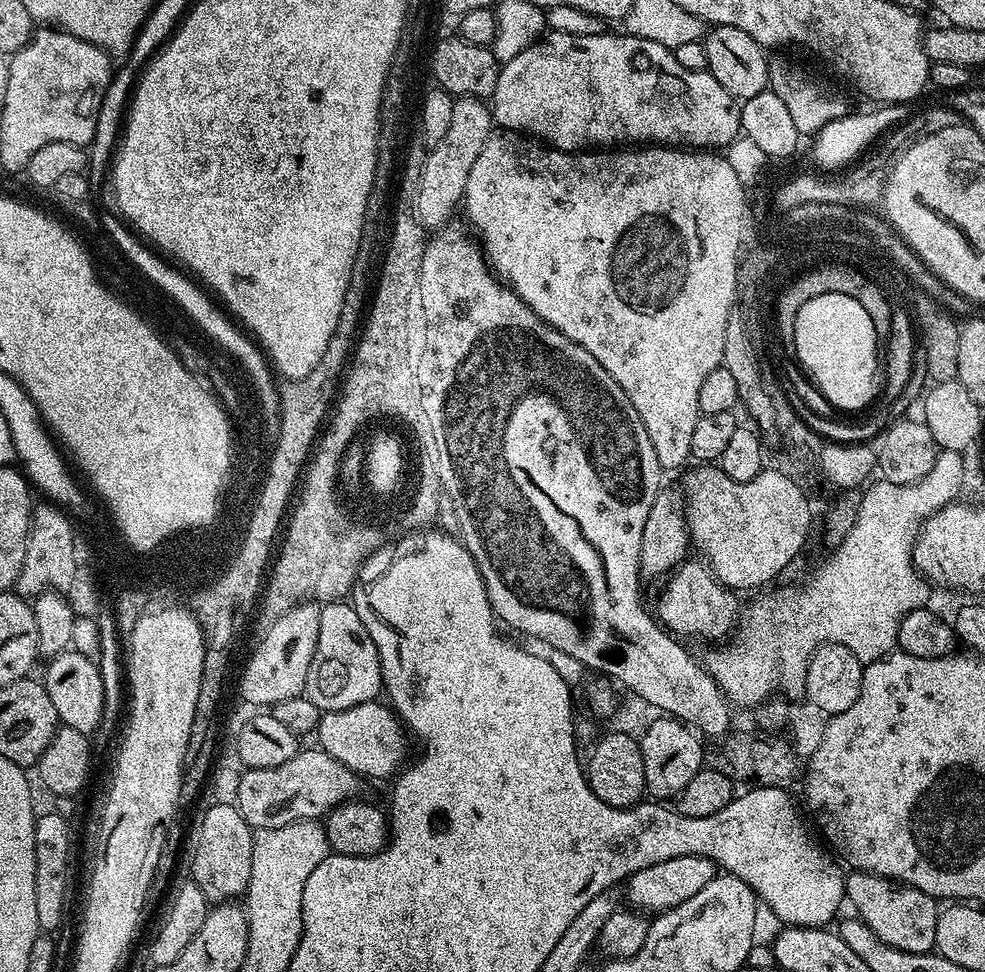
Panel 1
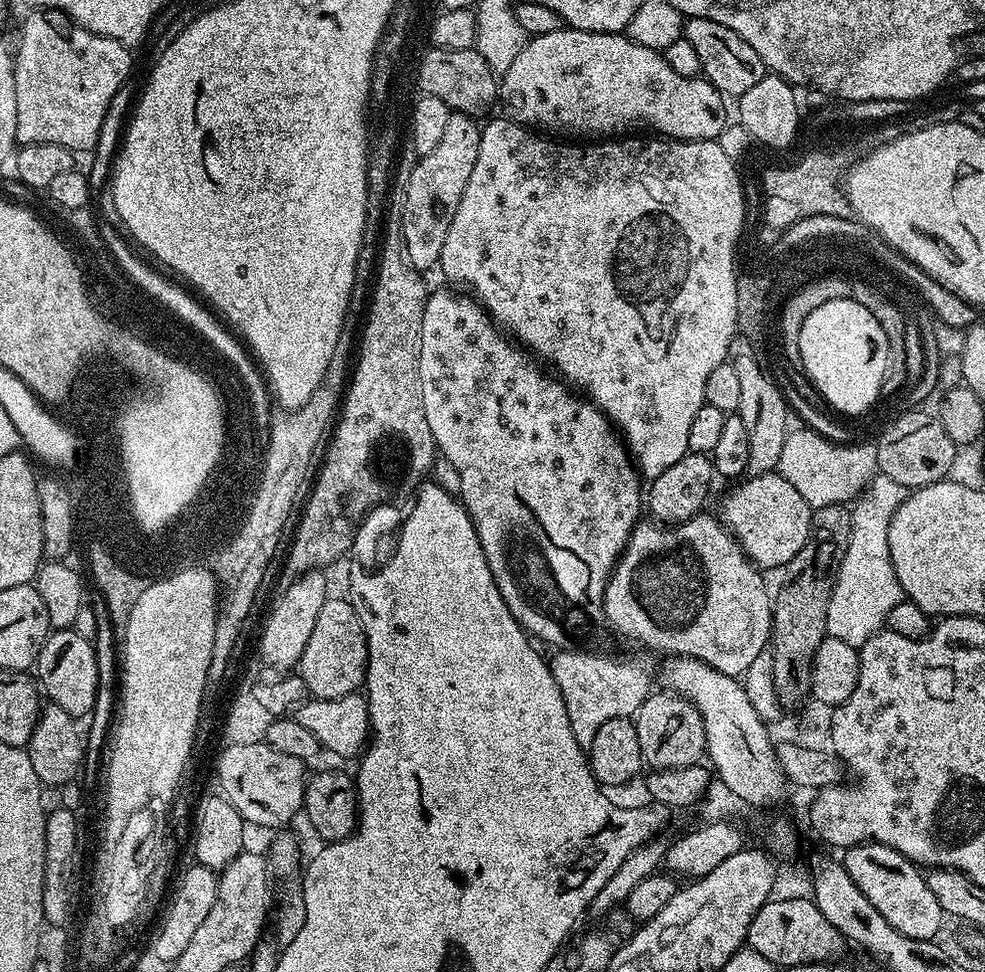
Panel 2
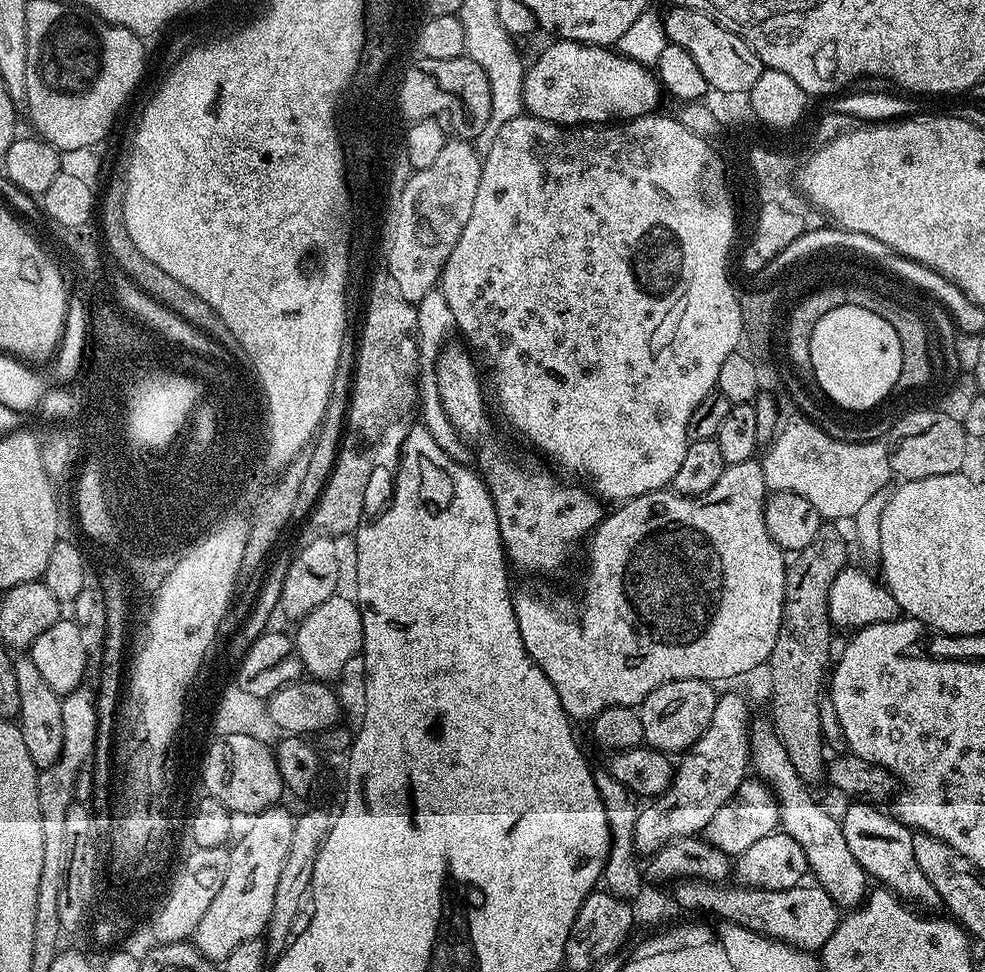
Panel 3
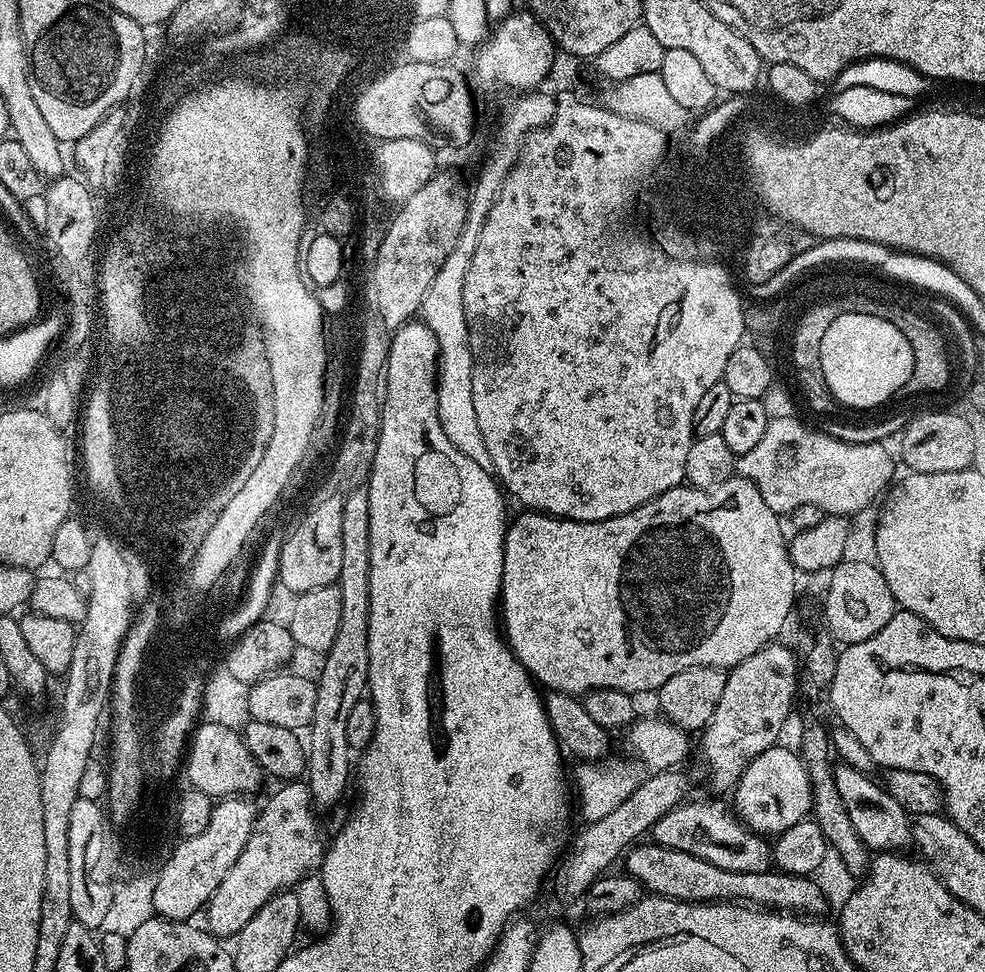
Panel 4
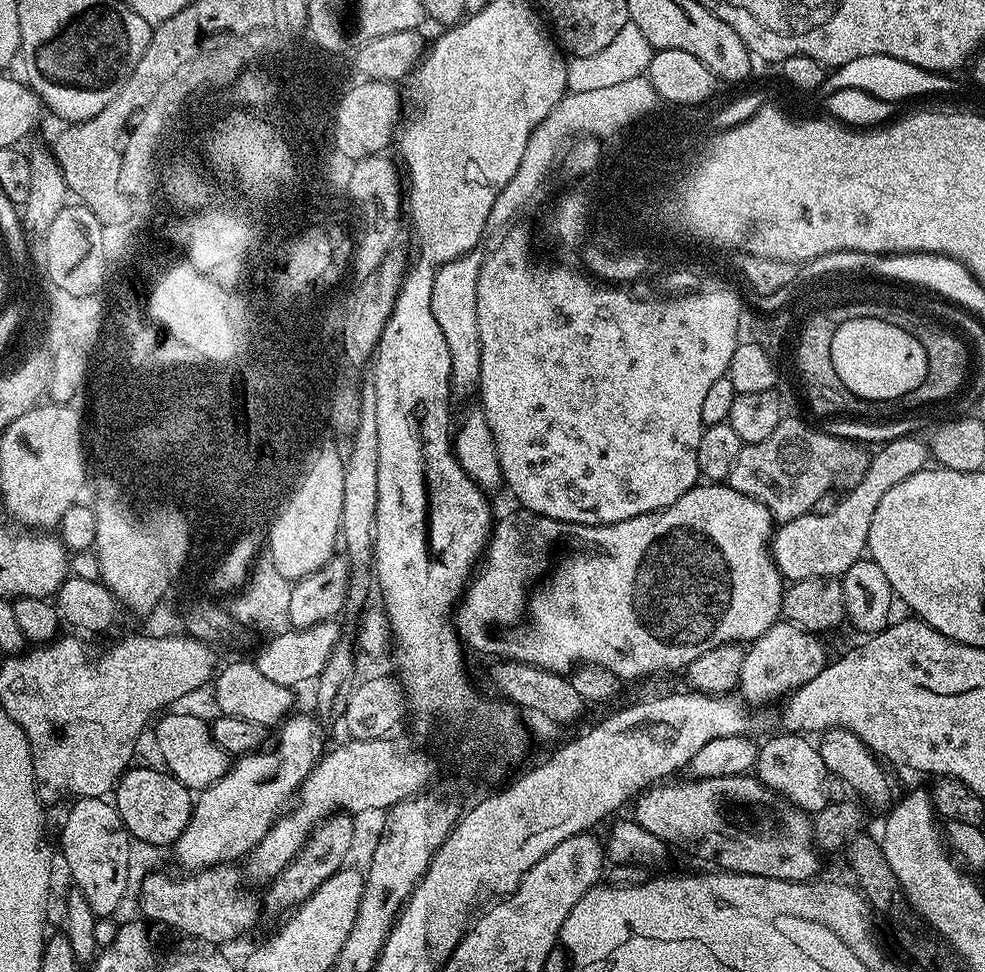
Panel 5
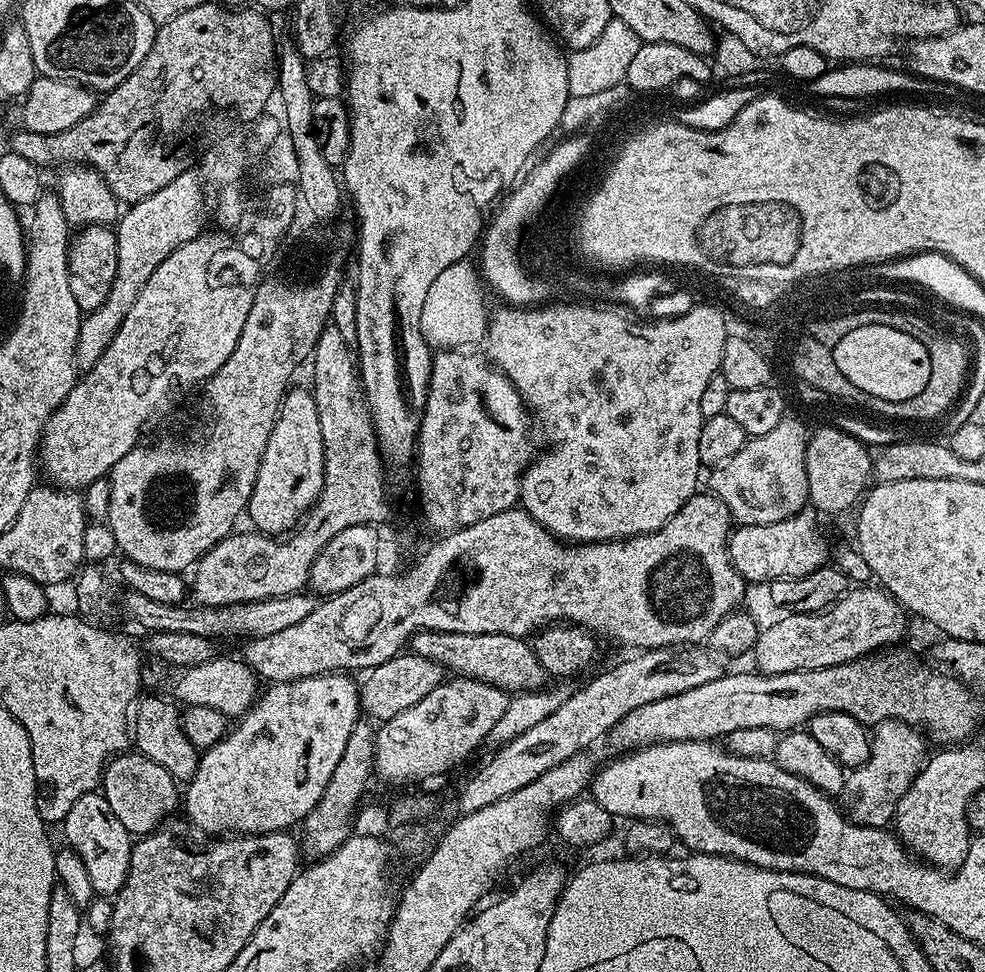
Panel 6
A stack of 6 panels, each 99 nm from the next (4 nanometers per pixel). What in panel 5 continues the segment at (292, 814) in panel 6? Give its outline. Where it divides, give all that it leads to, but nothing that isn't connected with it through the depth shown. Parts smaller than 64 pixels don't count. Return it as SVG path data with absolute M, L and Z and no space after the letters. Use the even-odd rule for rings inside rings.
M292 714L279 725L280 737L269 752L257 750L241 756L228 773L195 797L192 817L176 839L176 860L184 870L212 868L216 864L232 864L247 857L252 848L293 803L303 780L314 770L326 751L321 721L315 715Z

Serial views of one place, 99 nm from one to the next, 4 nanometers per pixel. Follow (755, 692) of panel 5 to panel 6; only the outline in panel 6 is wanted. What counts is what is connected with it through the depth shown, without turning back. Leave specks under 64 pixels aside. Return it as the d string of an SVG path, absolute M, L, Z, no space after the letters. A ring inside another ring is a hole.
M856 586L844 593L836 603L820 612L795 612L789 611L781 615L781 620L776 620L768 629L766 627L759 633L754 657L755 667L765 676L774 674L786 674L787 672L805 672L806 670L818 670L829 668L839 664L848 664L852 660L858 660L862 656L875 654L889 646L901 643L904 631L908 628L910 616L900 603L883 587Z

